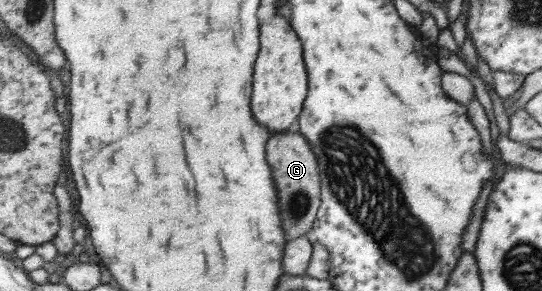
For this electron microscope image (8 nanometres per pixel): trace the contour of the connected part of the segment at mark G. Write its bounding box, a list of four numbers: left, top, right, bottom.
[268,132,320,240]

